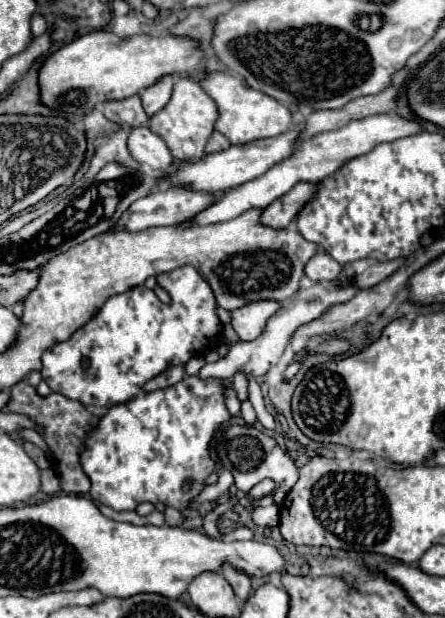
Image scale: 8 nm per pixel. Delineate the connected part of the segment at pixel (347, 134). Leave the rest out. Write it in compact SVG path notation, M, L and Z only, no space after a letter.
M383 113L383 115L373 115L373 117L359 119L359 121L351 121L349 125L335 129L335 131L319 133L319 135L311 137L309 141L305 141L305 145L301 145L301 149L297 149L297 153L293 153L293 157L289 157L289 161L281 161L281 165L275 165L273 169L269 169L269 173L265 173L253 181L247 181L245 185L239 185L231 191L221 193L221 197L209 209L205 209L197 217L193 217L193 221L201 223L201 225L209 225L209 223L219 223L219 221L229 221L229 219L233 219L249 209L255 209L255 207L265 209L269 203L273 203L275 199L285 195L293 185L297 185L301 181L313 181L313 183L323 181L325 177L333 175L337 169L341 169L347 161L373 151L379 143L397 141L401 137L417 135L421 131L423 131L423 125L417 119L405 119L395 113Z

